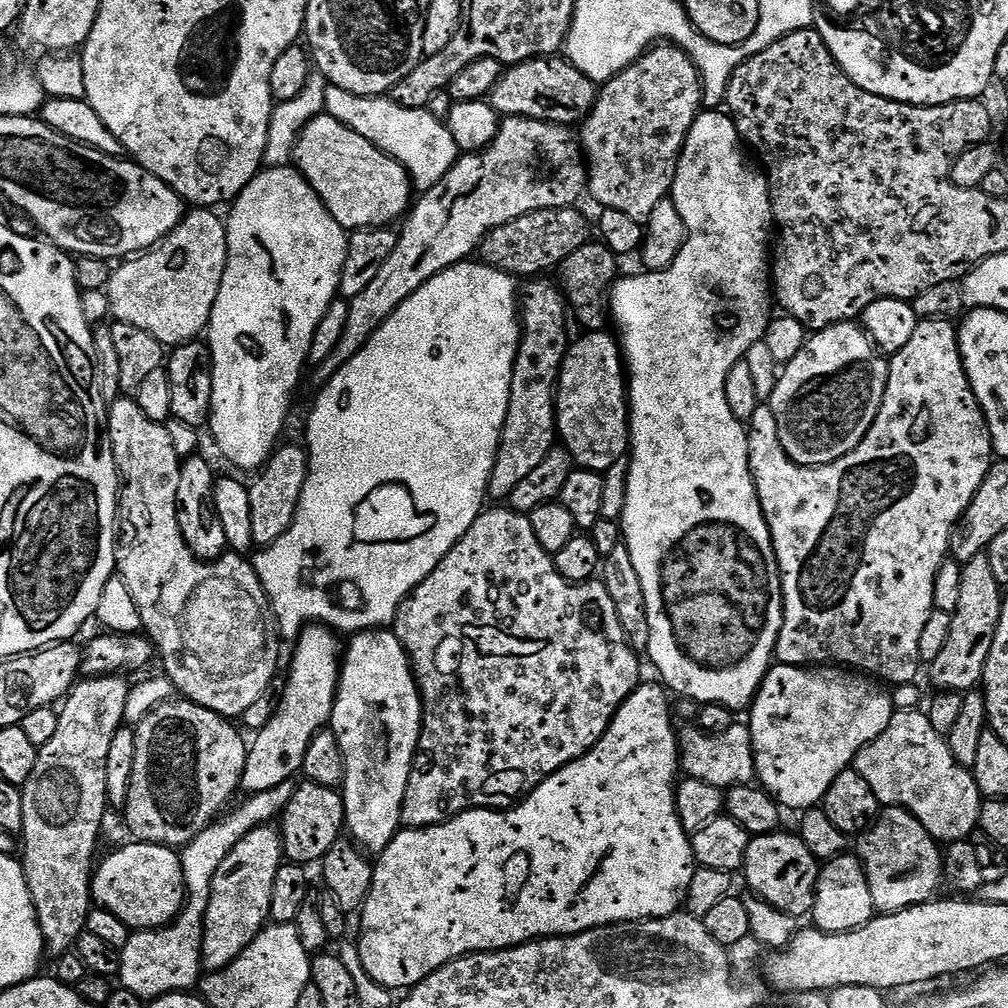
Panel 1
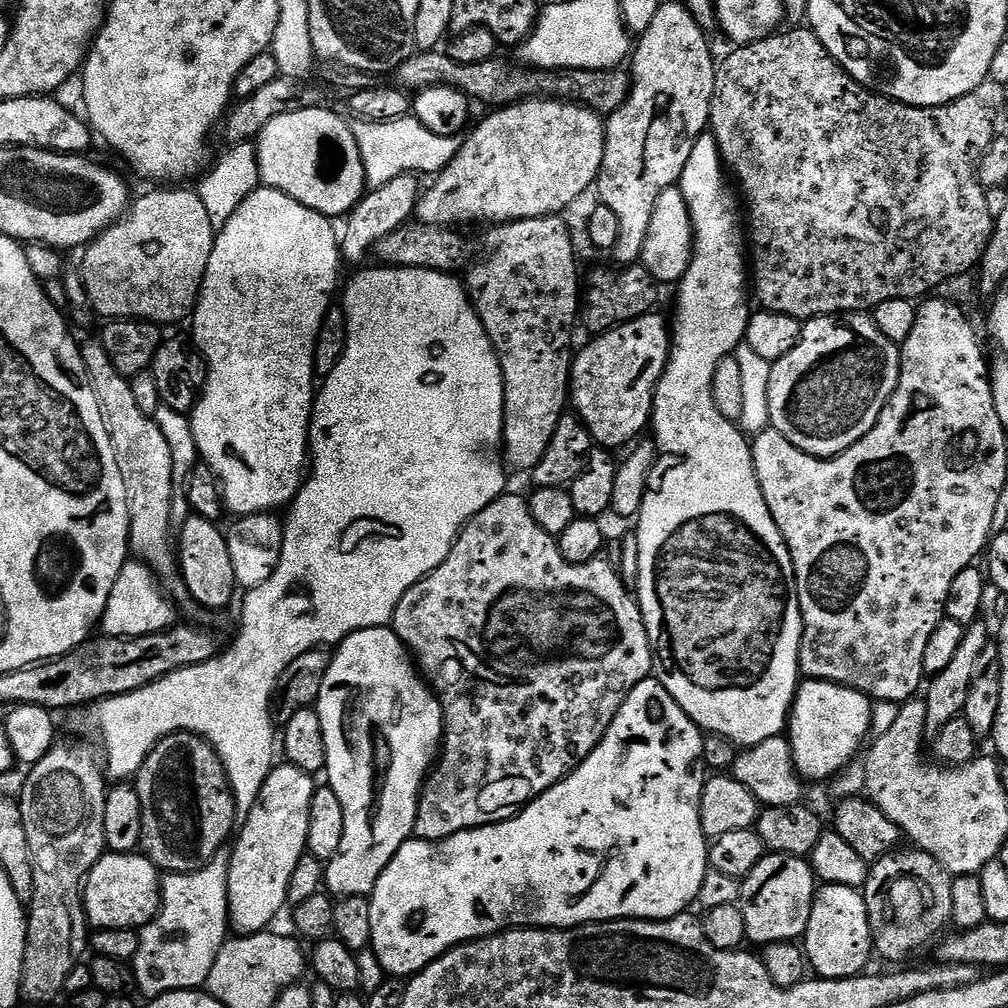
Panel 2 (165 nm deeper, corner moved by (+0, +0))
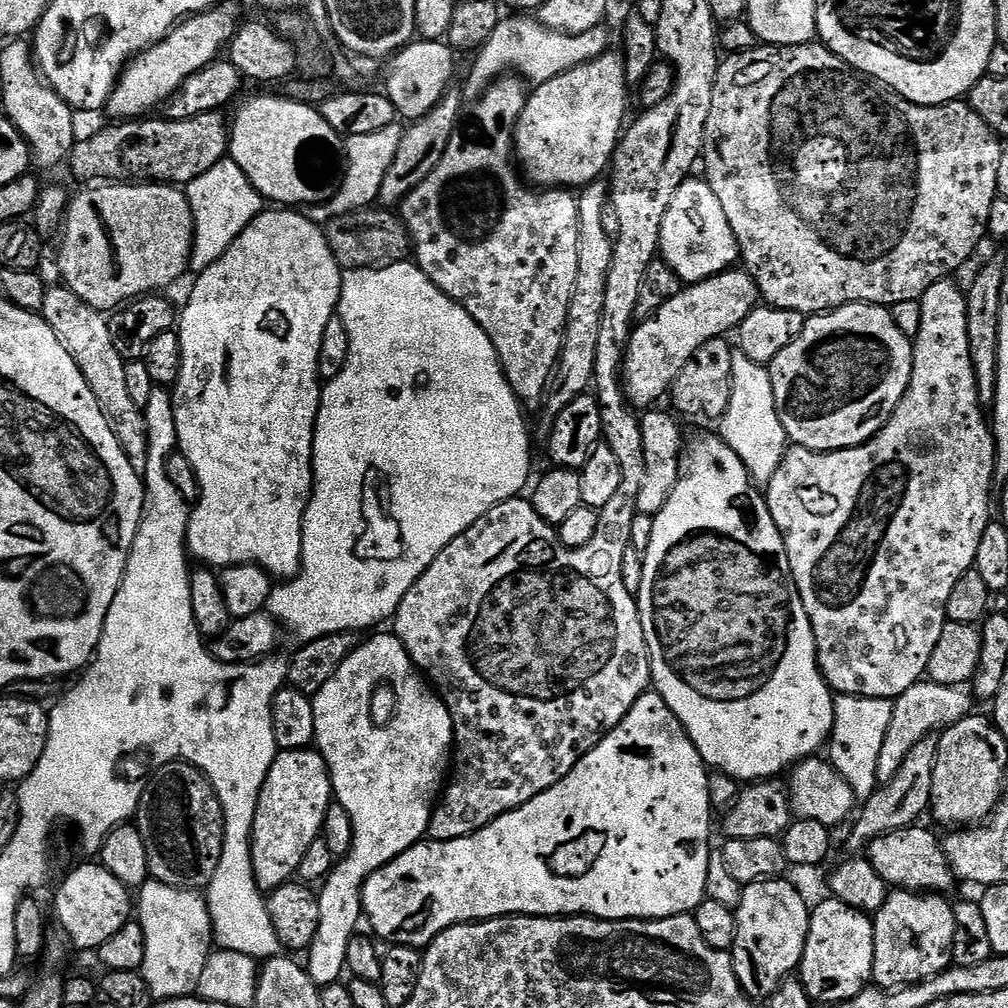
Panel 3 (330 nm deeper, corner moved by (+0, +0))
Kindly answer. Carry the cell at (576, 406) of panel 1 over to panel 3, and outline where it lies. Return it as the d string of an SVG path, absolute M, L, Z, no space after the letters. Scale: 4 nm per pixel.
M743 270L720 272L709 280L681 287L670 302L666 302L653 316L639 321L632 329L628 349L624 351L622 383L624 397L637 410L648 410L655 400L669 395L672 383L682 374L682 366L694 358L694 350L711 340L735 333L746 317L758 307L760 291Z

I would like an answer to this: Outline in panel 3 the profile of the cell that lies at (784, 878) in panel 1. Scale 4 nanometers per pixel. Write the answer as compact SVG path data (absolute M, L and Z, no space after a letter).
M788 878L759 880L743 885L736 909L738 934L730 953L734 974L742 990L760 1002L799 969L806 950L810 904Z

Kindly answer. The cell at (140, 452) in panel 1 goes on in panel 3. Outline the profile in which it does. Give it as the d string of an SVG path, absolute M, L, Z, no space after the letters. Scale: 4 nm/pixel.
M66 286L49 287L42 302L44 321L58 334L58 342L66 346L66 354L74 358L78 370L86 378L98 406L114 430L114 438L122 446L122 450L134 462L143 461L148 452L148 435L146 434L146 418L142 409L130 399L130 390L126 387L126 362L114 350L114 341L110 339L108 316L103 311L78 298Z

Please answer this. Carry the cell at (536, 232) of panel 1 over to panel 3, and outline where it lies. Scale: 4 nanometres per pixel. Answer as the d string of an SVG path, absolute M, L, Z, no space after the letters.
M380 206L359 208L356 212L342 214L323 225L326 242L340 264L341 269L375 268L393 262L404 262L413 251L412 239L408 237L408 228L395 211Z

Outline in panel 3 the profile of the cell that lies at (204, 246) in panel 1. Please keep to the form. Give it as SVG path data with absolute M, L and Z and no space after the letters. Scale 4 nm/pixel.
M104 182L71 197L60 244L63 283L82 302L116 310L149 294L168 290L192 263L194 218L179 187L155 182Z

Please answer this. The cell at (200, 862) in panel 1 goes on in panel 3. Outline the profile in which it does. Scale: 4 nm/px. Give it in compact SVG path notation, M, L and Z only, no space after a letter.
M148 879L138 889L138 923L146 934L146 958L140 967L153 1001L191 997L202 979L202 970L214 951L208 901L199 891L175 888Z

